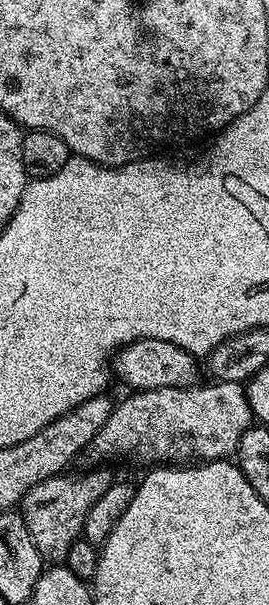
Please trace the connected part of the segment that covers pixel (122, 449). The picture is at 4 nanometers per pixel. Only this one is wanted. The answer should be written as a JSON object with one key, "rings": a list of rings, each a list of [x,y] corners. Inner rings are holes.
{"rings":[[[236,382],[209,383],[193,388],[131,391],[126,394],[130,396],[115,403],[108,422],[94,435],[93,451],[102,456],[131,456],[145,466],[186,466],[194,461],[233,457],[244,430],[252,426],[246,389]]]}

